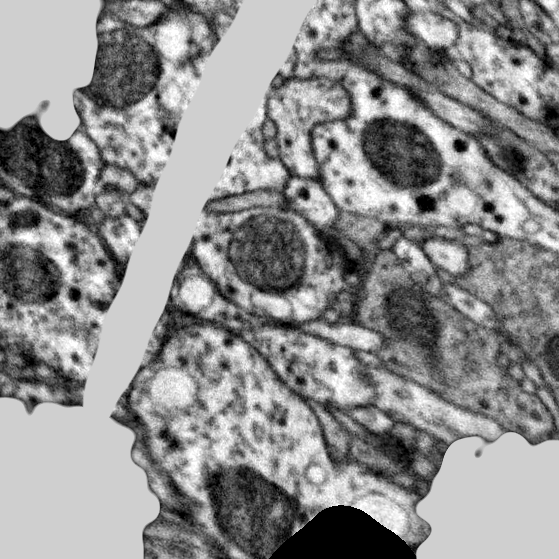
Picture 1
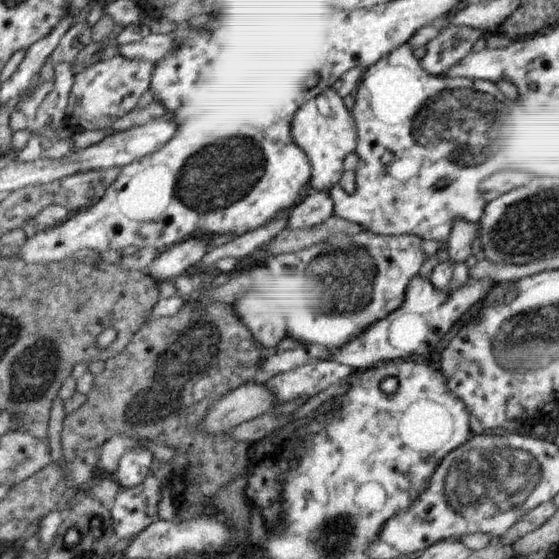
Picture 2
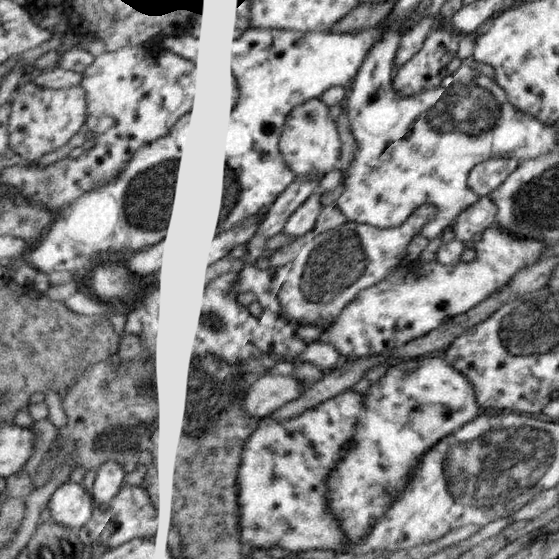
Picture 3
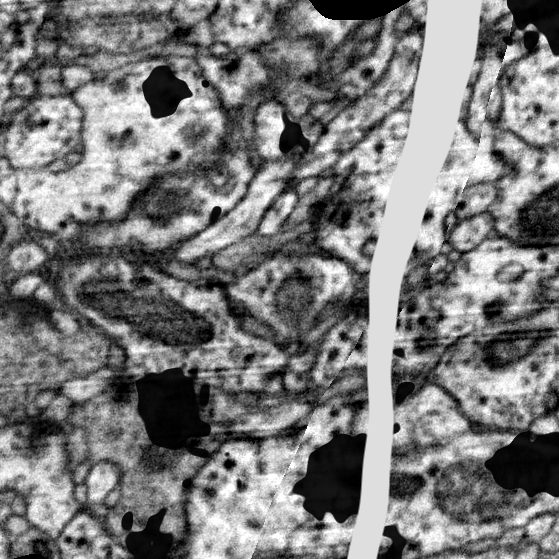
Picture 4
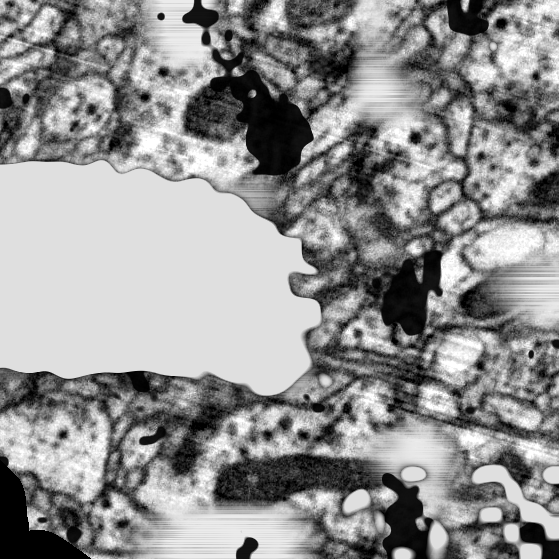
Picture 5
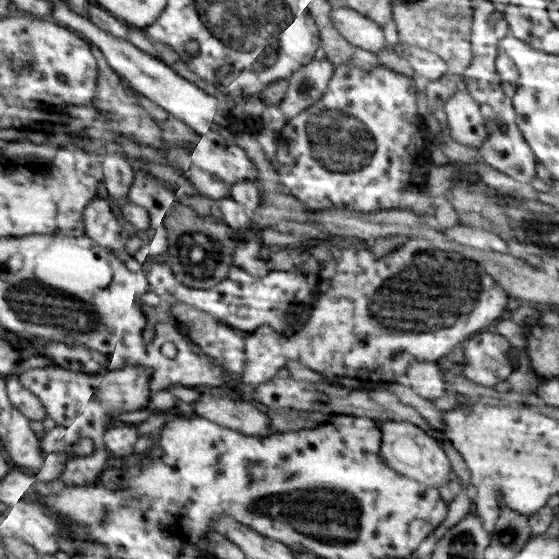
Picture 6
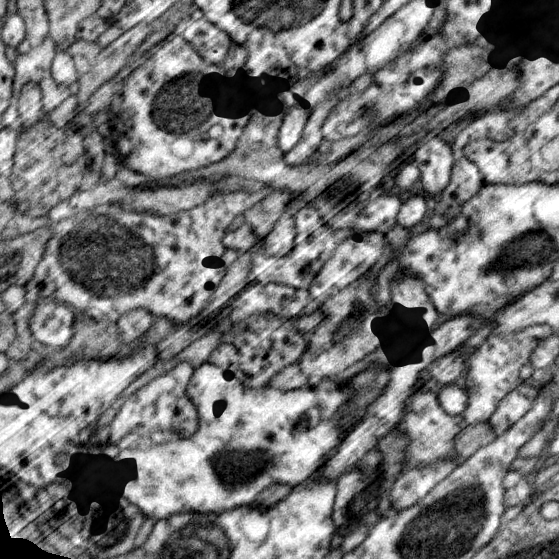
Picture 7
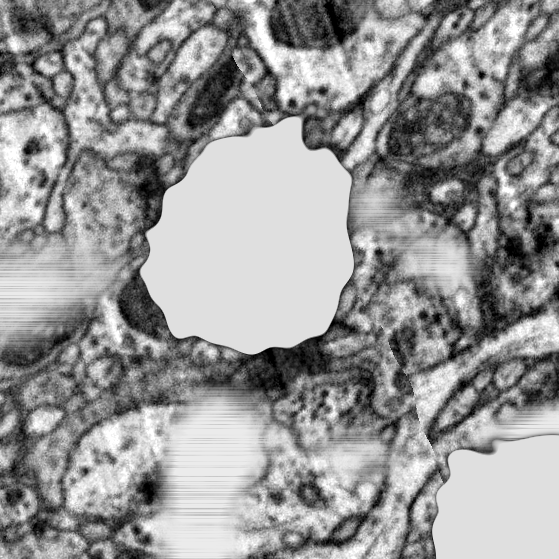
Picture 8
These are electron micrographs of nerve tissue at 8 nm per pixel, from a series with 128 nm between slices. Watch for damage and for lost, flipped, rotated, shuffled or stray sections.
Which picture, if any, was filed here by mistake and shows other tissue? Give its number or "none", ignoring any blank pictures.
none

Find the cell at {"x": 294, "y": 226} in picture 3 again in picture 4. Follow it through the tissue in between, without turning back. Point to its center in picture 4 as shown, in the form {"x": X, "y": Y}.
{"x": 271, "y": 224}

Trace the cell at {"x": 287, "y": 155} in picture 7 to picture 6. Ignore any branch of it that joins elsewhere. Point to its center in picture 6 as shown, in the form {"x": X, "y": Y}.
{"x": 246, "y": 255}

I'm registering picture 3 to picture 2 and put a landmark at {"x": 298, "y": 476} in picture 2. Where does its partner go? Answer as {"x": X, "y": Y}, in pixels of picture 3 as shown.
{"x": 308, "y": 471}

